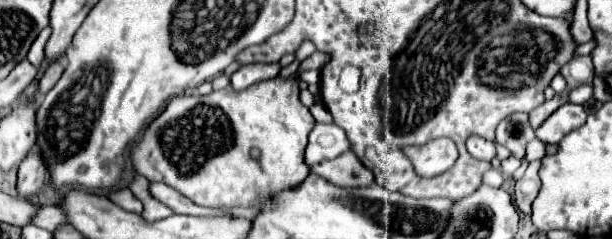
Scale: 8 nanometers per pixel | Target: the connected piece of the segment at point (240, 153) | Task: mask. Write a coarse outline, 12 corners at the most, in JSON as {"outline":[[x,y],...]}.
{"outline":[[296,78],[175,96],[133,164],[199,206],[299,186]]}

